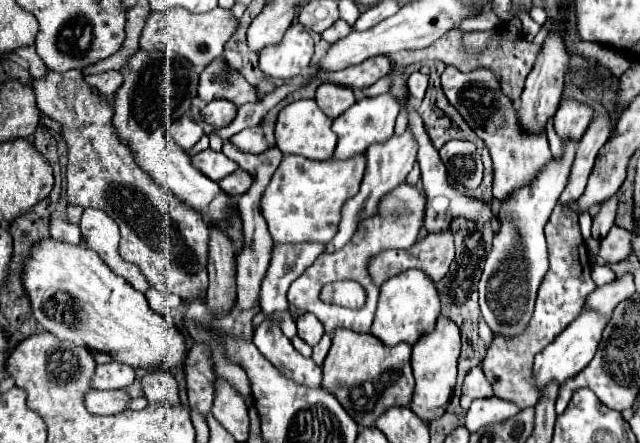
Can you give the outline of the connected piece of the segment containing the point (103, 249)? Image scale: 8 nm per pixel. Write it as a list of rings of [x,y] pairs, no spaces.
[[[87,208],[81,218],[81,234],[83,234],[83,244],[89,250],[95,250],[99,258],[117,274],[123,276],[135,290],[147,292],[151,284],[147,278],[143,278],[139,266],[133,262],[127,262],[121,258],[117,244],[119,244],[119,228],[115,220],[111,220],[105,212]]]

